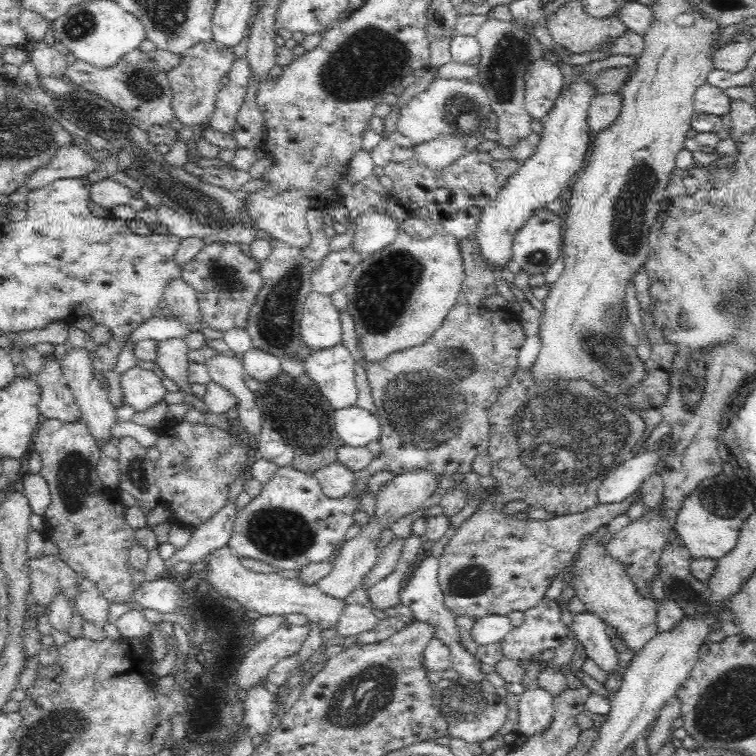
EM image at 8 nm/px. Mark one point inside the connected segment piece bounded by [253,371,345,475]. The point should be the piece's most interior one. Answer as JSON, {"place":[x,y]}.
{"place":[295,408]}

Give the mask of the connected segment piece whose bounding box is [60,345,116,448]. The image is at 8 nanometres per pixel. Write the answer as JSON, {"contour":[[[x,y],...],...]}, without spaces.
{"contour":[[[68,345],[66,354],[63,356],[61,363],[61,369],[64,373],[64,378],[74,399],[76,399],[76,404],[81,412],[81,420],[87,426],[88,432],[92,435],[92,438],[96,441],[99,448],[104,446],[104,442],[108,440],[113,440],[114,437],[110,435],[110,426],[115,424],[116,420],[116,408],[108,401],[108,388],[103,388],[94,377],[94,365],[91,359],[91,353],[85,348],[72,348]]]}

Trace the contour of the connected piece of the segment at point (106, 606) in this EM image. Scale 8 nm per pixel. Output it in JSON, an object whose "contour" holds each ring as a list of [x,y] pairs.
{"contour":[[[81,578],[79,594],[74,599],[73,610],[76,610],[86,622],[103,627],[110,616],[110,601],[98,591],[90,580]]]}

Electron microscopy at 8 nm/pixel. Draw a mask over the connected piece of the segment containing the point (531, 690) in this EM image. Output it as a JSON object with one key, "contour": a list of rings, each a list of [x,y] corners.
{"contour":[[[526,686],[518,701],[518,733],[532,738],[542,735],[552,724],[554,716],[553,696],[541,686]]]}

